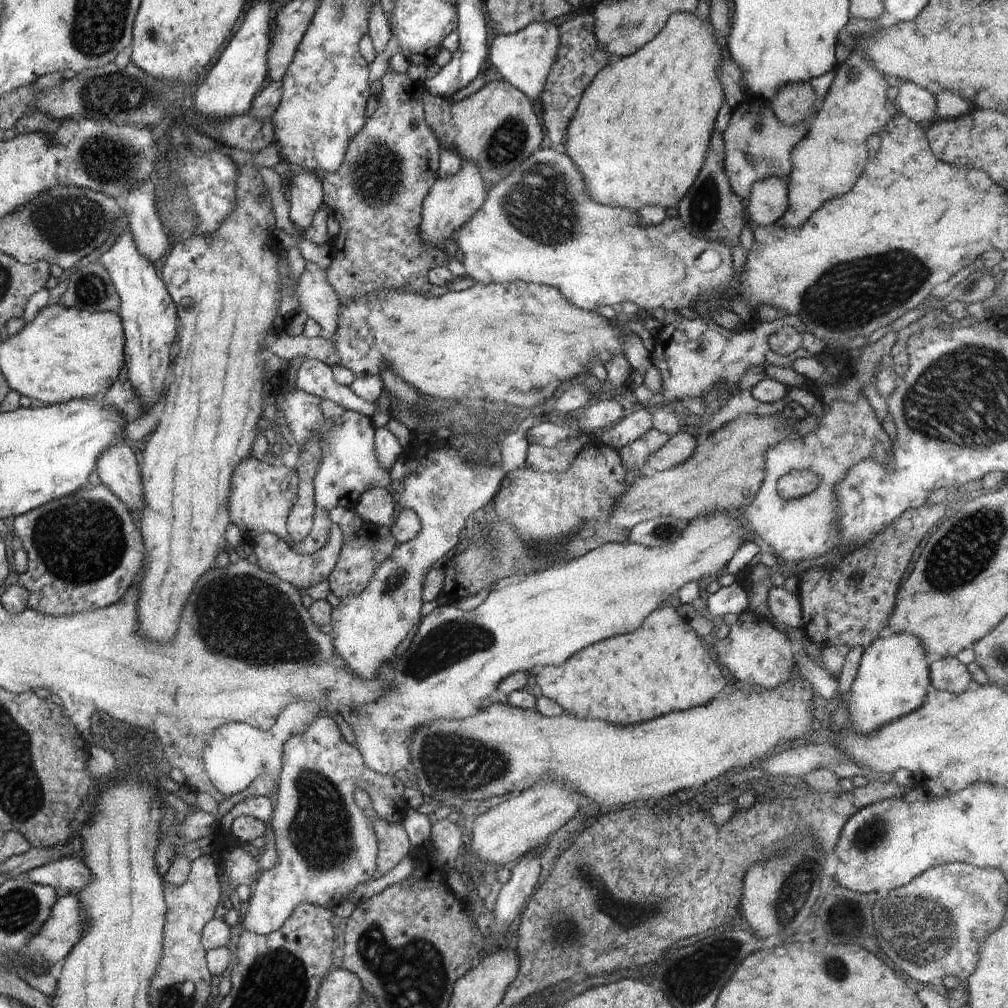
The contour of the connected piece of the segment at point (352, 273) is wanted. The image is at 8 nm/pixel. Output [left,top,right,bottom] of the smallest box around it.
[314,63,450,305]

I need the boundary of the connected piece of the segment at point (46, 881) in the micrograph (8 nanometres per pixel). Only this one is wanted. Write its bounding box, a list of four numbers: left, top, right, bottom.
[24,857,89,890]

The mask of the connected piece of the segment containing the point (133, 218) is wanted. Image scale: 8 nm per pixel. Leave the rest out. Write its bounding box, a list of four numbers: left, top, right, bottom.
[118,182,171,264]

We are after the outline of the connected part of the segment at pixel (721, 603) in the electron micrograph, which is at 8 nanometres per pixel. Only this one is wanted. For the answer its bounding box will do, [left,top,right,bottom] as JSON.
[708,582,749,616]

